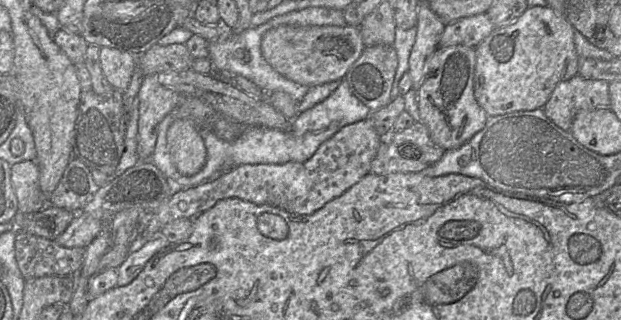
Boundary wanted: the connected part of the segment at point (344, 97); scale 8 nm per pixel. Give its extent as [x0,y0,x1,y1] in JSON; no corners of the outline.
[149,78,371,193]

